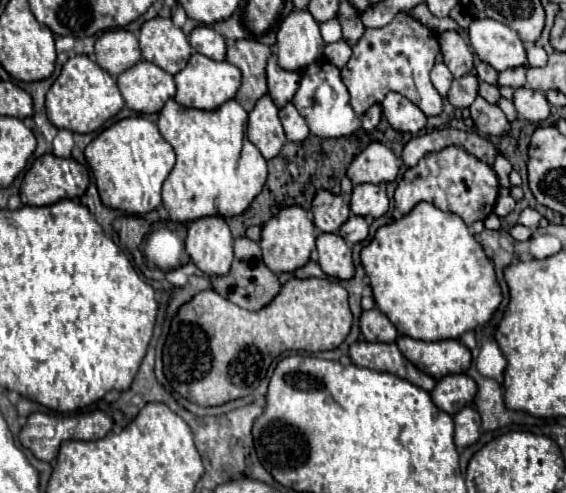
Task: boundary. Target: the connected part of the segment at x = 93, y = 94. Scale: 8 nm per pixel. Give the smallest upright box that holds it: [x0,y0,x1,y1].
[45,56,123,134]

